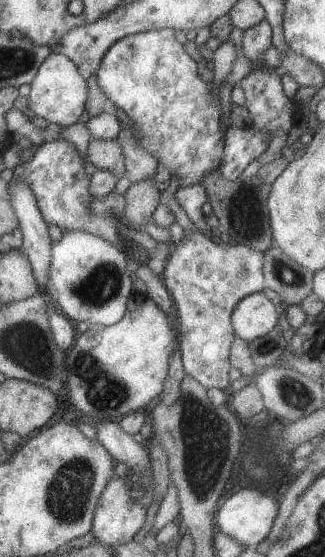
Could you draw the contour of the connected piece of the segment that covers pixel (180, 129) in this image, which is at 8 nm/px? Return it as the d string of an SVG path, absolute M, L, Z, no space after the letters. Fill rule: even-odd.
M174 28L138 32L116 40L104 54L96 75L100 88L133 120L135 136L158 160L160 172L179 176L184 187L200 183L203 175L219 168L226 134L219 126L219 98L211 96L213 82L207 85L200 78L197 63L175 39Z

